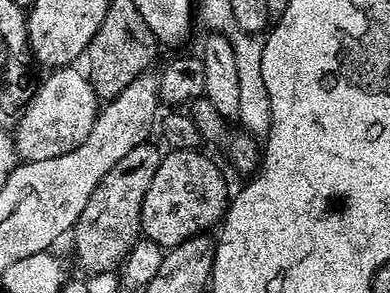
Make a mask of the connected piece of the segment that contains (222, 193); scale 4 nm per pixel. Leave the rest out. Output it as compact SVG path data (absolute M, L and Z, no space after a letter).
M172 149L163 156L147 193L143 195L141 232L146 239L161 245L163 250L171 249L173 245L184 243L184 239L213 230L213 225L215 228L225 217L227 204L226 177L218 170L217 163L198 149Z

